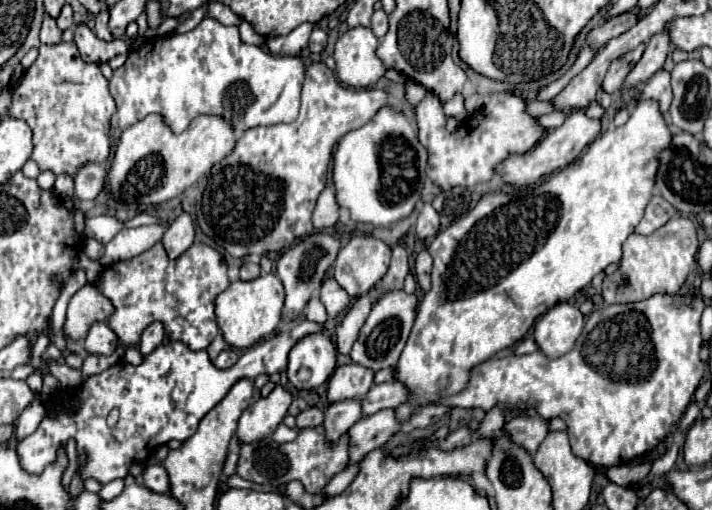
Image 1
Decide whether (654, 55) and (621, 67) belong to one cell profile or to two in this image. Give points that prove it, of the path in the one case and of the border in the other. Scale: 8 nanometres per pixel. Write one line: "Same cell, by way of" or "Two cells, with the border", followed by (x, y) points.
Two cells, with the border (624, 90), (625, 80), (637, 65), (637, 62), (643, 57), (646, 43)

